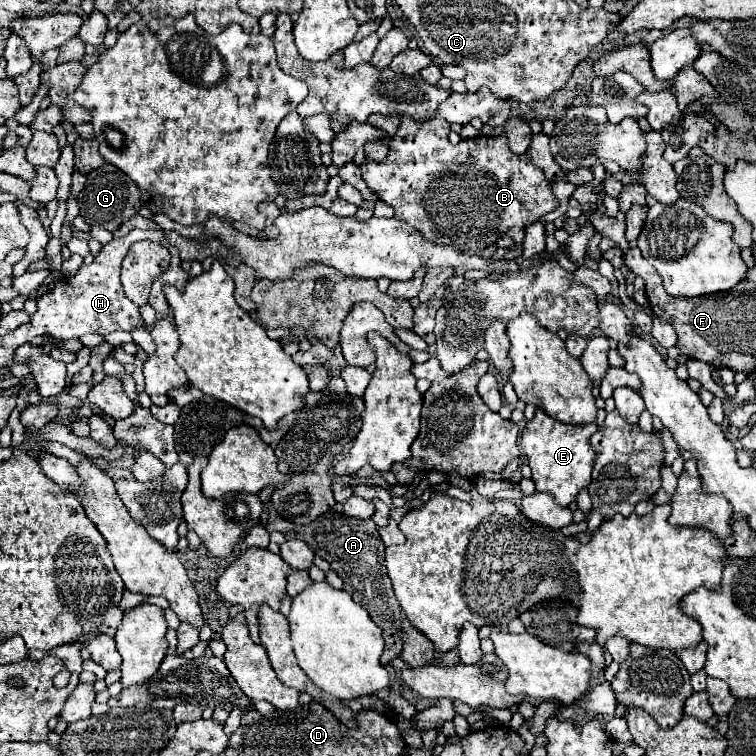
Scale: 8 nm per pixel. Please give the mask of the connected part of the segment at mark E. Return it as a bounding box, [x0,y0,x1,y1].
[520,409,598,507]

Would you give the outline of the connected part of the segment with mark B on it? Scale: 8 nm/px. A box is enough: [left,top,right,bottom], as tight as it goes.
[360,117,558,255]

